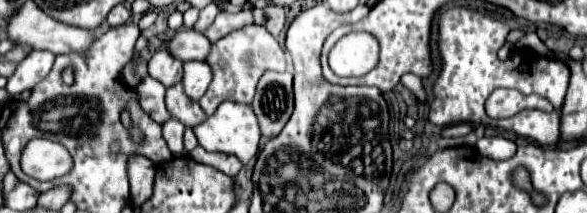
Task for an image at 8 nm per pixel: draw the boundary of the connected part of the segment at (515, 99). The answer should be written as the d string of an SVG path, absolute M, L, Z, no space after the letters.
M496 89L490 99L486 101L486 113L494 119L512 117L525 109L540 109L540 111L552 112L554 107L548 99L538 97L536 94L522 95L514 89Z

